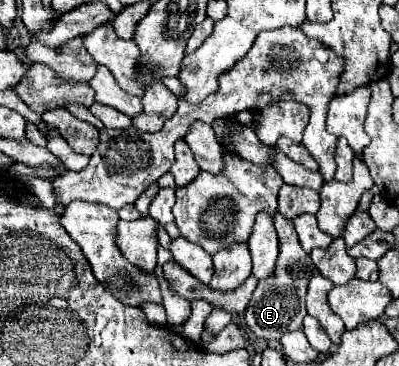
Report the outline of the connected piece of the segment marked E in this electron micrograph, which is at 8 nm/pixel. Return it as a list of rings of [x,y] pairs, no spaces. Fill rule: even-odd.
[[[279,211],[273,215],[273,225],[279,235],[279,257],[277,257],[277,267],[273,273],[271,283],[277,285],[273,289],[255,289],[253,297],[245,309],[245,321],[247,327],[261,339],[279,339],[287,331],[301,329],[303,317],[307,315],[305,311],[305,293],[307,293],[307,283],[313,273],[313,263],[309,253],[305,253],[299,245],[297,233],[293,229],[293,223],[287,221]]]

